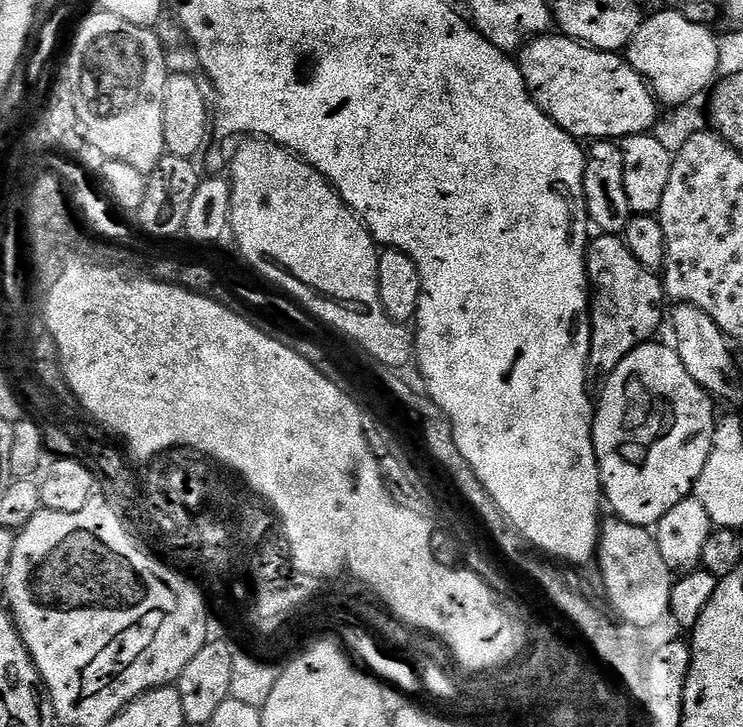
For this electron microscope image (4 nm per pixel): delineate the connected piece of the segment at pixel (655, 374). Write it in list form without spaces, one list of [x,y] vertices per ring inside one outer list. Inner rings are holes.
[[[656,343],[639,344],[633,352],[626,354],[626,358],[622,358],[618,370],[614,370],[612,377],[604,381],[604,387],[599,393],[600,400],[598,396],[598,403],[595,405],[592,417],[592,441],[600,471],[603,499],[606,501],[607,507],[609,504],[616,511],[613,513],[619,519],[646,529],[651,529],[660,521],[662,514],[666,514],[666,510],[674,510],[674,506],[678,506],[678,502],[689,499],[693,495],[698,482],[698,474],[702,474],[702,466],[706,466],[706,458],[710,458],[710,446],[714,442],[714,430],[718,423],[717,405],[714,403],[713,397],[709,396],[702,386],[698,386],[698,382],[694,382],[694,378],[690,378],[690,370],[686,370],[686,366],[682,366],[682,358],[676,353],[675,347],[668,345],[667,348],[664,344]]]

